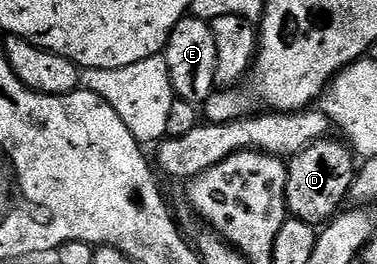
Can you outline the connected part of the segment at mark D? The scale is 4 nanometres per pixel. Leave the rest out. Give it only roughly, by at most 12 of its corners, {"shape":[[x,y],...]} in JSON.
{"shape":[[316,139],[288,160],[285,206],[321,225],[349,199],[355,156]]}

